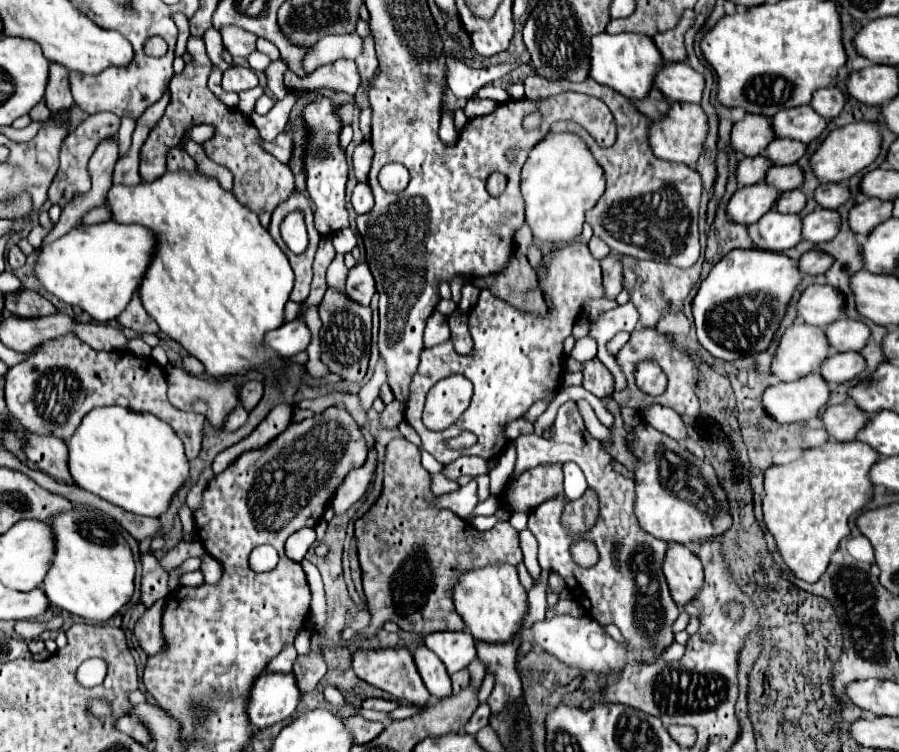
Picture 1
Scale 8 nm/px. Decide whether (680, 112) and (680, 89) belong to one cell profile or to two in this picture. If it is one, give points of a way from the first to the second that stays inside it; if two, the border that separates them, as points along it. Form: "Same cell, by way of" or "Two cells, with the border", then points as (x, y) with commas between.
Two cells, with the border (671, 103), (679, 102), (699, 104)

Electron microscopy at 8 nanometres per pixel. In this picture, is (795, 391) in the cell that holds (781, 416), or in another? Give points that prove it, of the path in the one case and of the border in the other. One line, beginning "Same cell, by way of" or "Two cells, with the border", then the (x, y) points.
Same cell, by way of (793, 404)

